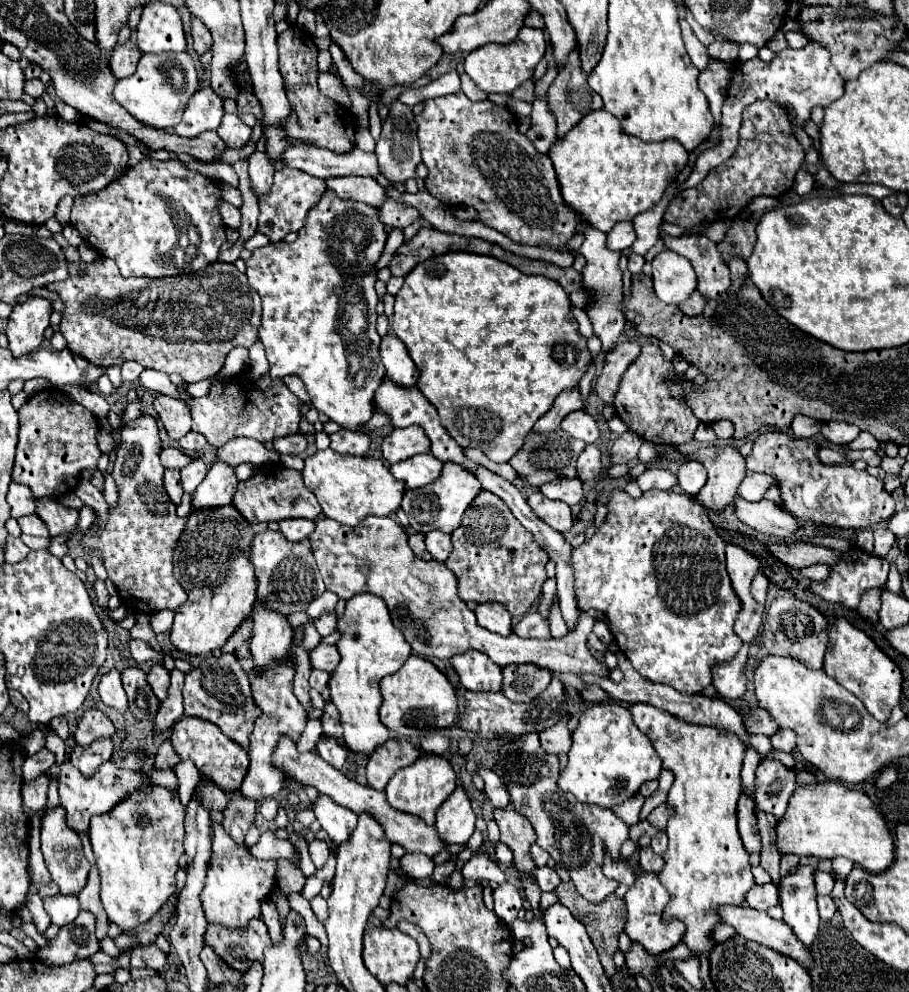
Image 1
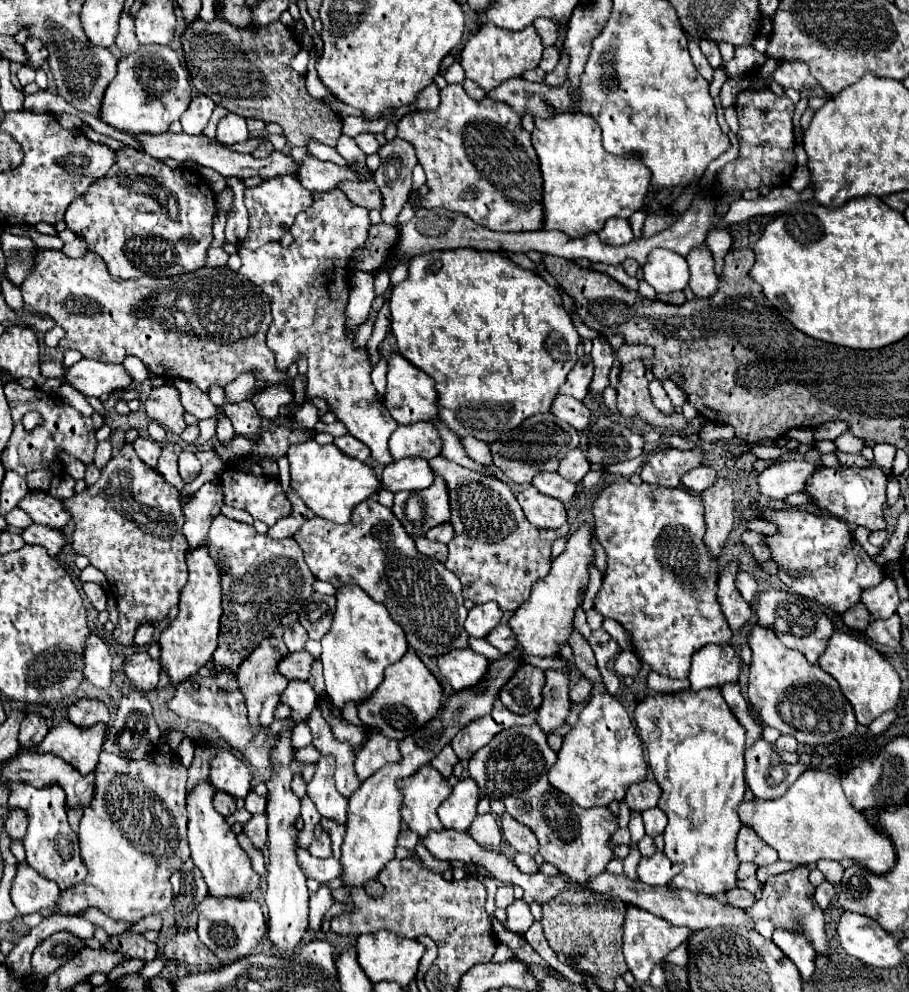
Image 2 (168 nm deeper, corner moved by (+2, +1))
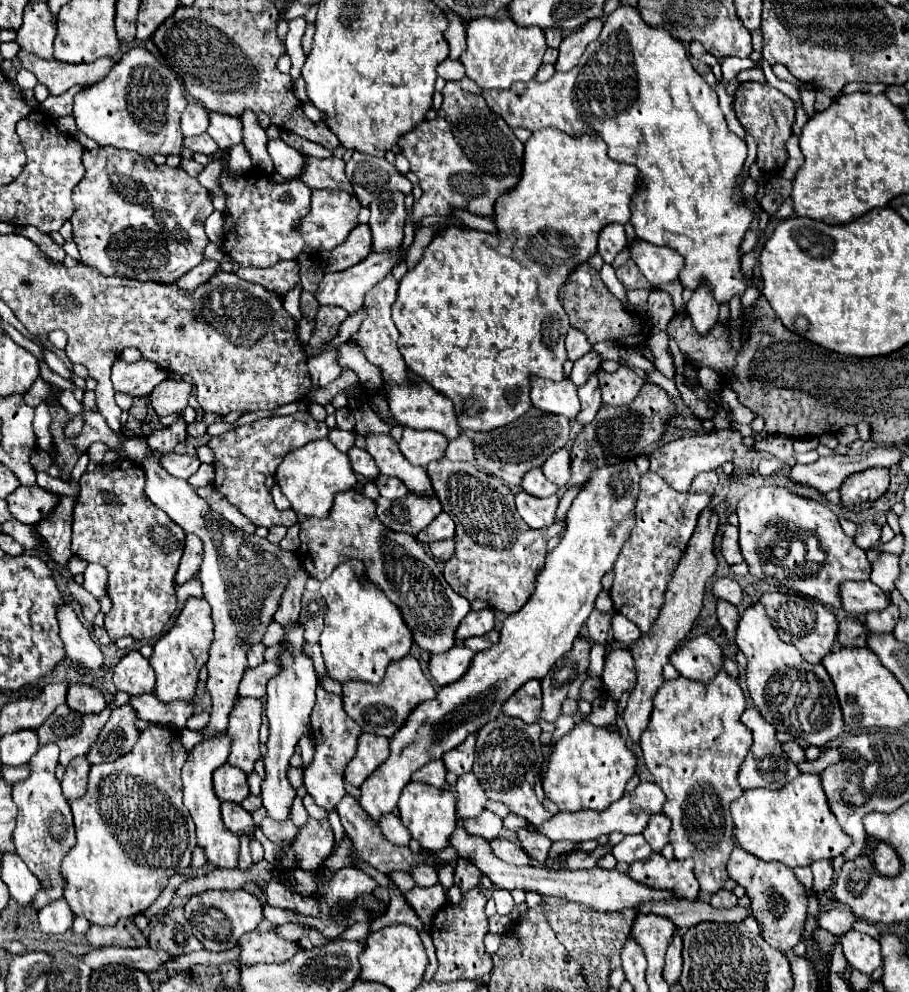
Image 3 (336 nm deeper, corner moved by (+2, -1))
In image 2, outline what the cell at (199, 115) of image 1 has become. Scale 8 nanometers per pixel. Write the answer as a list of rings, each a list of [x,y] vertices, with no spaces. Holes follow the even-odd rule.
[[[197,94],[189,108],[183,112],[181,116],[181,126],[183,126],[183,132],[187,134],[201,134],[211,118],[211,112],[215,108],[215,102],[209,98],[209,96],[203,96],[203,94]]]

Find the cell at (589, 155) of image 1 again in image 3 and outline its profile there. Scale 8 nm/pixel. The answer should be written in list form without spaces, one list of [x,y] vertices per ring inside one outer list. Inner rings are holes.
[[[543,128],[537,130],[529,136],[525,142],[523,150],[523,180],[511,190],[511,194],[505,194],[495,202],[495,226],[497,232],[479,232],[473,228],[461,228],[461,226],[447,226],[443,228],[431,244],[423,250],[421,260],[415,264],[415,268],[407,270],[407,274],[399,280],[399,296],[397,302],[393,304],[393,320],[395,326],[401,334],[399,338],[399,352],[403,354],[407,366],[421,376],[427,384],[431,384],[437,392],[443,396],[451,398],[455,404],[455,412],[459,418],[459,424],[463,432],[479,432],[479,430],[495,430],[499,426],[505,426],[519,416],[523,416],[533,404],[529,400],[529,390],[531,382],[529,376],[537,374],[541,378],[551,378],[551,380],[563,380],[563,362],[567,360],[565,352],[565,336],[569,330],[569,318],[567,312],[563,310],[563,304],[559,300],[559,290],[563,288],[563,282],[567,282],[569,274],[577,268],[577,264],[587,262],[595,252],[597,252],[597,236],[607,224],[625,224],[631,214],[629,214],[629,202],[635,192],[637,184],[637,170],[631,164],[619,164],[607,156],[607,146],[601,142],[599,136],[595,134],[581,134],[577,138],[567,136],[565,132],[559,132],[555,128]]]

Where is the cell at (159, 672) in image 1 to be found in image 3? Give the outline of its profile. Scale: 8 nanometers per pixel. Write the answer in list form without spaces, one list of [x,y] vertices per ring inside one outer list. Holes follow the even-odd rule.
[[[137,650],[125,654],[113,668],[113,684],[127,694],[147,694],[155,688],[155,674]]]

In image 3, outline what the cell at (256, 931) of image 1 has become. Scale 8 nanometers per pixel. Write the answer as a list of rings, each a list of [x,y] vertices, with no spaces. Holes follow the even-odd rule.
[[[243,888],[237,890],[207,890],[203,894],[191,896],[185,904],[187,920],[193,926],[195,938],[211,952],[223,952],[225,948],[233,948],[237,940],[245,932],[253,932],[259,922],[263,920],[263,906],[261,902]]]

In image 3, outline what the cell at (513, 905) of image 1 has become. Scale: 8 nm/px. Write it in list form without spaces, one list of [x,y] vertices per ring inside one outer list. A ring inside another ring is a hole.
[[[497,888],[493,892],[493,900],[497,904],[497,914],[501,914],[501,916],[509,916],[513,912],[513,908],[515,908],[515,902],[513,902],[509,890],[499,890]]]

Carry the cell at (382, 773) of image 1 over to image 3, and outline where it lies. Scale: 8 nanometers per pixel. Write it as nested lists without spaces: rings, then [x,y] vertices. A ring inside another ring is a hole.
[[[361,734],[357,742],[357,754],[345,768],[345,780],[353,786],[361,786],[369,778],[369,774],[387,760],[387,756],[387,738],[377,734]]]

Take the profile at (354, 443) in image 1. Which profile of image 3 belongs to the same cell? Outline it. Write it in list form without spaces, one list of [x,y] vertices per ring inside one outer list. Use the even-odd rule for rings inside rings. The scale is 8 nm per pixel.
[[[353,446],[349,452],[347,452],[349,460],[351,460],[351,468],[355,474],[361,474],[365,478],[371,478],[371,480],[377,480],[379,478],[379,468],[375,466],[375,460],[371,458],[371,454],[367,454],[367,450],[361,450],[357,446]]]

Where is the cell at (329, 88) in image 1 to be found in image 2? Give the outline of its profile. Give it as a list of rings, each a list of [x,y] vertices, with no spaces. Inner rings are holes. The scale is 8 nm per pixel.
[[[301,48],[301,52],[291,60],[291,68],[297,70],[299,74],[305,74],[307,72],[307,64],[309,64],[309,54],[305,48]]]

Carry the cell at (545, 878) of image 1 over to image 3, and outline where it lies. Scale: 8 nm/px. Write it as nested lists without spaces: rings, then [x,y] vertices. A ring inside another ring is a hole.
[[[493,838],[493,840],[489,840],[489,846],[495,852],[495,856],[501,858],[503,862],[509,862],[515,866],[527,866],[529,864],[529,858],[523,852],[523,848],[515,842],[507,840],[507,838]]]

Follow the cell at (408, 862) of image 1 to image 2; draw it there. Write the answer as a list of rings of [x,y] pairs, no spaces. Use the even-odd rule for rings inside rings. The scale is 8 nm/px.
[[[403,830],[403,832],[399,834],[399,840],[397,840],[399,846],[403,846],[403,848],[407,848],[407,850],[411,852],[411,858],[413,858],[413,860],[419,860],[419,856],[417,856],[417,852],[415,852],[417,842],[419,842],[419,834],[417,834],[417,832],[411,832],[411,830]]]

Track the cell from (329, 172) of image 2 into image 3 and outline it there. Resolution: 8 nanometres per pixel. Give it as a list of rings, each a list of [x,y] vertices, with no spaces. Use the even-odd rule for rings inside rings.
[[[269,138],[267,140],[267,152],[275,164],[275,170],[283,178],[297,178],[301,174],[305,156],[297,152],[295,148],[287,146],[281,138]]]

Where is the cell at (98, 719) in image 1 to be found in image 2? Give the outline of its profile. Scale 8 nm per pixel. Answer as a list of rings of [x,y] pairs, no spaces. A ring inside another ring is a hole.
[[[75,700],[71,706],[69,706],[69,712],[67,712],[69,720],[75,724],[75,726],[81,726],[81,728],[87,728],[87,726],[95,726],[95,724],[109,724],[109,712],[107,712],[107,706],[99,700]]]

